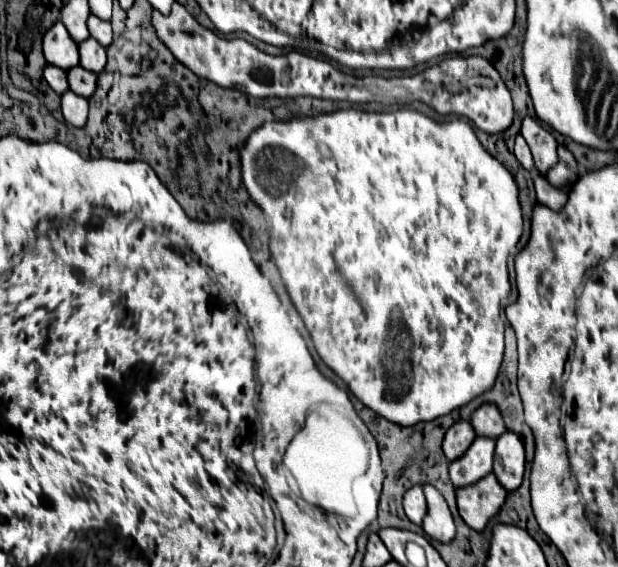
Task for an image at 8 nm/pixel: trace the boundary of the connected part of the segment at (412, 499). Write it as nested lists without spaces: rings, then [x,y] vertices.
[[[415,485],[415,489],[411,489],[411,491],[405,493],[403,507],[405,507],[407,517],[415,525],[421,525],[421,521],[423,521],[423,517],[427,513],[427,503],[425,503],[425,495],[423,495],[423,487],[421,485]]]

